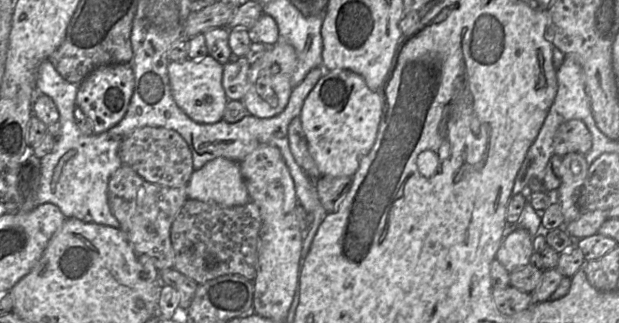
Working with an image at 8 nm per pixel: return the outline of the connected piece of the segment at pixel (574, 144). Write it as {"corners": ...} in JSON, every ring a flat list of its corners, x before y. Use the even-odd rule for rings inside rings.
{"corners":[[578,119,562,123,554,136,554,155,560,157,573,152,585,155,591,146,591,133,585,123]]}

